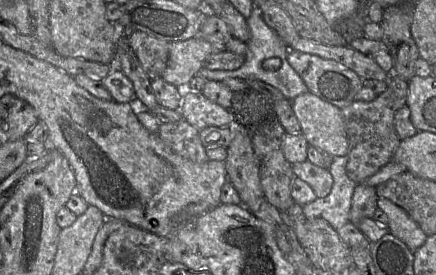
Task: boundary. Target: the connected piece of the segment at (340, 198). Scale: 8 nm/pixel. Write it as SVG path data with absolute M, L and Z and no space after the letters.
M347 156L332 157L328 171L333 177L333 186L329 195L302 206L307 219L325 219L336 231L350 222L352 196L357 185L347 175L347 163Z

